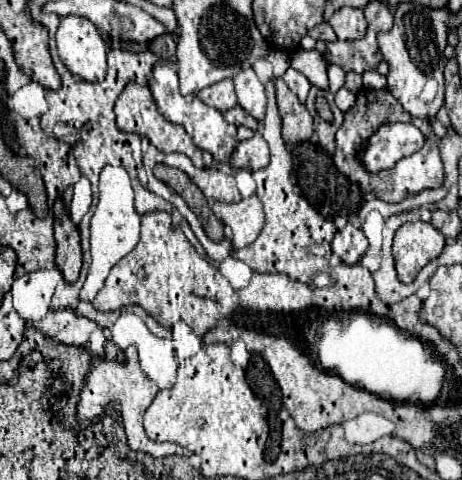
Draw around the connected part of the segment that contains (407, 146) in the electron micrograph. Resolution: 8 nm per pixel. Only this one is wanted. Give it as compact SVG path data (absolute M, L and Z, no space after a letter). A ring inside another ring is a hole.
M381 123L373 135L363 141L363 149L357 157L369 173L379 173L419 151L423 143L425 137L413 123Z

